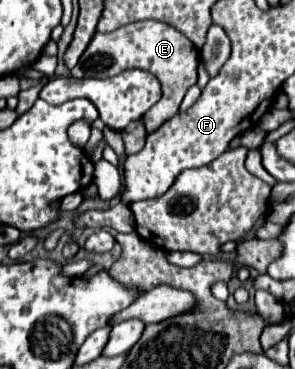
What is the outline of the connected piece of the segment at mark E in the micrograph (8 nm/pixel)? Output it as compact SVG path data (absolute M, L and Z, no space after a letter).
M137 21L119 27L117 31L111 33L97 33L89 47L85 49L85 53L81 55L79 63L71 69L71 75L105 79L115 77L127 69L143 69L153 73L163 87L163 97L151 107L151 111L147 111L147 115L143 115L145 129L147 133L151 133L179 111L179 105L187 89L197 83L197 63L199 63L197 47L175 27L161 21Z

